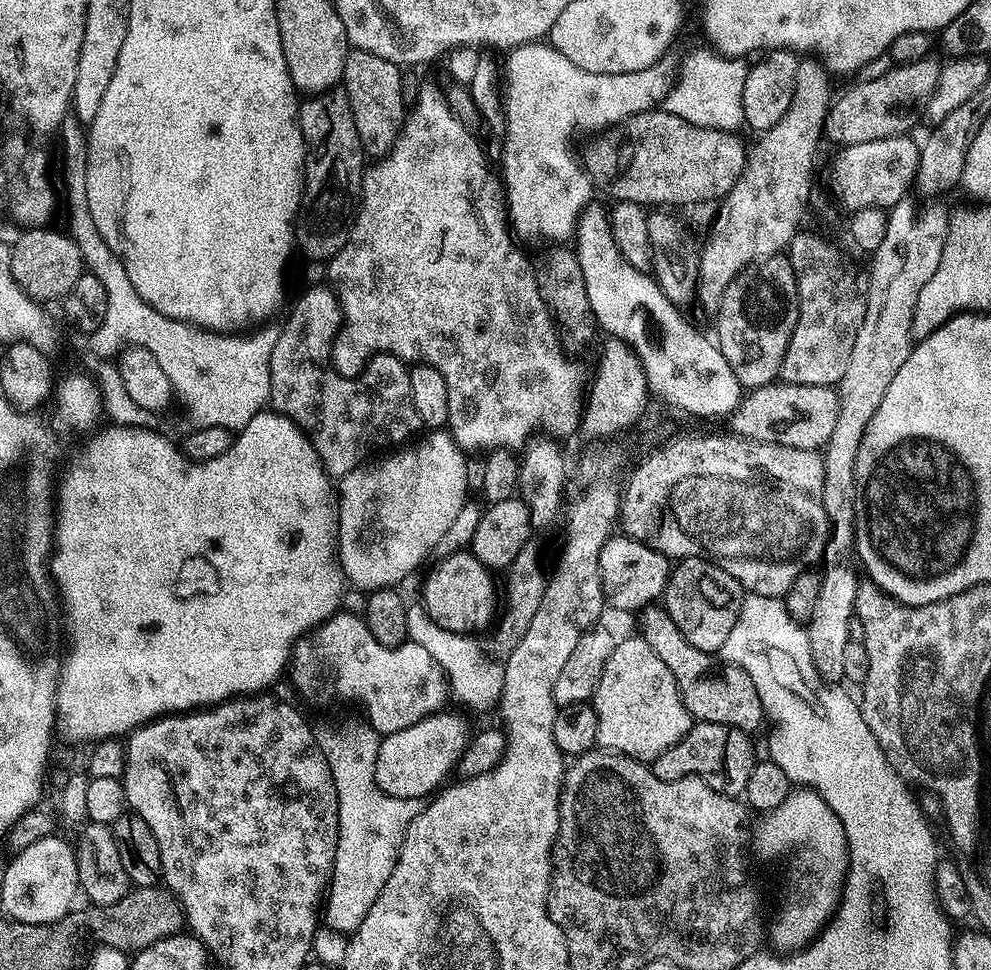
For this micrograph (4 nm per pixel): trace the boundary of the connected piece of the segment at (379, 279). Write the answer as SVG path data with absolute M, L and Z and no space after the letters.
M425 83L423 87L421 87L418 102L414 105L411 111L407 113L404 126L401 129L401 134L396 141L395 147L392 148L387 157L381 159L379 162L373 163L376 165L374 165L373 168L371 165L371 167L365 171L364 195L360 198L360 211L356 213L356 218L352 221L352 233L350 234L350 238L346 242L346 246L342 246L342 250L338 250L336 257L334 257L333 260L327 261L326 264L326 268L328 268L328 276L333 280L331 283L334 285L334 291L336 295L340 297L340 304L344 310L345 318L344 326L339 335L336 336L335 342L332 344L332 366L338 374L355 378L364 371L368 361L381 352L388 352L392 356L397 356L397 358L405 362L419 362L421 364L434 366L438 370L438 374L442 374L442 378L446 378L446 390L450 394L450 418L448 419L447 427L450 429L452 439L460 445L461 449L469 450L468 448L484 448L483 450L491 450L494 448L511 448L516 450L519 449L521 445L533 435L533 433L537 430L544 430L544 427L549 428L549 430L547 429L549 433L555 432L552 434L558 438L561 438L560 436L568 436L571 432L575 433L580 426L584 396L582 390L580 394L580 374L575 366L568 362L569 357L566 355L564 347L560 344L560 333L557 332L555 323L552 319L552 314L548 311L548 304L542 299L542 297L540 297L540 282L537 269L535 267L532 269L531 262L524 257L523 250L519 248L521 245L514 239L514 233L510 227L510 221L508 219L506 200L502 195L501 181L498 179L497 173L495 176L495 174L488 169L488 163L490 163L489 157L486 155L481 141L474 135L473 129L462 126L462 122L458 122L458 118L454 118L454 114L450 114L450 106L446 102L443 91L440 91L438 88L436 90L434 85Z

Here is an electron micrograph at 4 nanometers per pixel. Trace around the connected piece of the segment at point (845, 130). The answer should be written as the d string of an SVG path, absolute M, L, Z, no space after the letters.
M929 54L918 62L909 64L897 64L888 72L878 78L869 80L861 79L853 88L848 88L844 93L837 95L832 102L832 108L828 111L828 117L824 123L824 136L835 146L858 146L858 142L878 142L882 138L894 138L911 133L912 127L927 113L928 103L938 86L940 78L941 61L935 60L935 55Z

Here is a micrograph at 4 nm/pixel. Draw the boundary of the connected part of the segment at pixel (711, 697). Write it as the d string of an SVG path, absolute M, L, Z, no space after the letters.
M649 606L643 609L639 613L638 619L640 619L639 635L644 637L650 650L654 650L654 654L658 654L658 658L662 658L662 663L670 669L670 674L674 674L674 682L678 686L682 702L693 721L702 724L721 724L747 734L754 734L759 730L760 723L765 723L766 720L764 707L758 698L758 690L754 690L754 682L750 682L750 678L741 668L733 664L723 664L713 653L698 650L698 646L690 646L690 642L686 642L686 638L682 634L682 630L678 630L678 626L674 626L670 614L663 606Z

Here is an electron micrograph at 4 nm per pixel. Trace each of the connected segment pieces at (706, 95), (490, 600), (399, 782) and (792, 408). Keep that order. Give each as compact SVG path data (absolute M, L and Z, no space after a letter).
M715 50L709 52L694 52L688 61L683 61L675 87L665 98L663 111L678 114L678 118L686 118L694 126L706 126L723 132L736 132L744 124L744 110L742 108L742 92L746 86L746 74L749 65L743 59L725 56Z
M468 550L451 552L439 562L424 580L422 603L426 614L444 630L476 634L479 628L487 629L498 612L498 584L492 581L493 573Z
M441 710L380 740L375 776L384 793L403 799L423 799L435 793L450 778L448 776L457 769L467 748L470 731L464 717L448 711Z
M773 382L753 388L741 399L736 411L730 417L731 431L738 436L745 436L747 440L757 440L767 444L781 444L798 450L814 452L823 449L828 439L834 434L834 426L838 423L840 410L840 394L832 386L798 386L783 382Z

